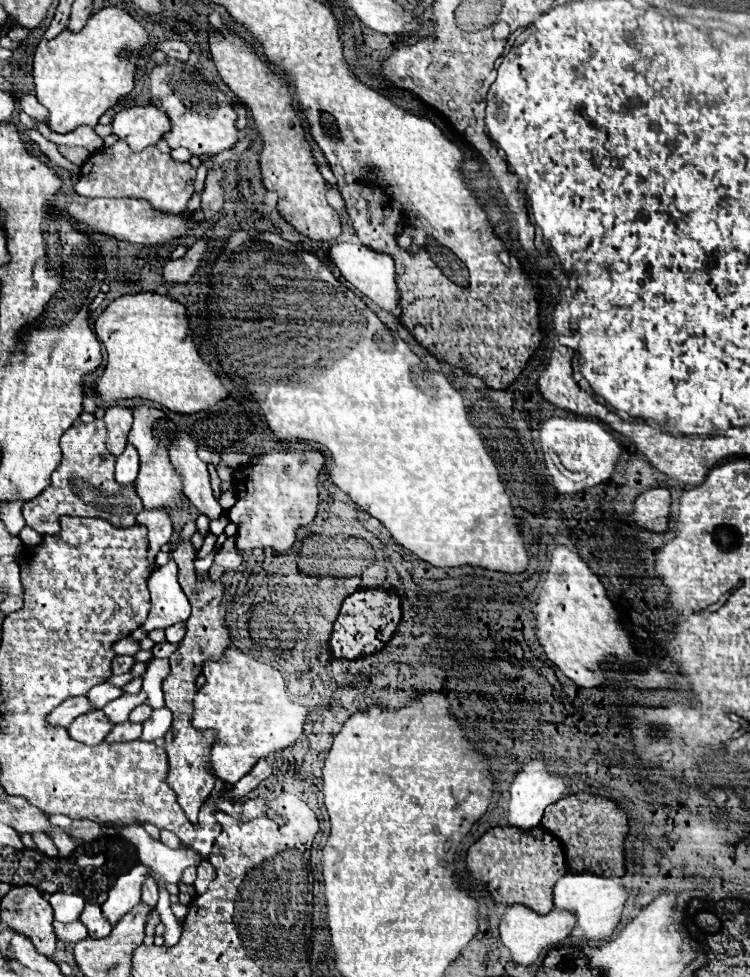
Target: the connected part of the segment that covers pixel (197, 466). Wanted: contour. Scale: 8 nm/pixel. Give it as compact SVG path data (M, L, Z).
M180 434L178 442L170 448L170 460L184 476L184 494L196 510L210 520L218 520L224 510L220 508L210 488L210 474L206 462L196 456L196 444L188 434Z

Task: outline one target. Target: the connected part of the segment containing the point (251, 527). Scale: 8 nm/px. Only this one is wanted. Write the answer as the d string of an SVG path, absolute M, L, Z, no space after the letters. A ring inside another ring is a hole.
M286 450L266 452L256 456L250 464L234 470L236 504L228 510L230 522L238 526L236 548L274 548L276 552L288 552L296 540L296 532L308 526L316 516L318 506L318 472L324 466L320 452Z

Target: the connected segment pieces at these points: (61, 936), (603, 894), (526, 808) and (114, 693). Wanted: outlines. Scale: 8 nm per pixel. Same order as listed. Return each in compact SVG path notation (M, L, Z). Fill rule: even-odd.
M54 922L54 934L58 940L62 942L68 942L68 944L74 944L74 942L80 942L88 936L88 930L82 922L72 922L72 924L60 924L60 922Z
M566 874L554 886L554 908L568 910L576 916L576 926L582 928L588 940L608 940L620 922L622 906L628 894L620 878L602 878L594 874Z
M530 762L528 766L524 766L512 786L510 786L510 800L508 800L508 824L514 826L514 828L520 828L520 830L530 830L534 826L540 824L542 820L542 814L546 810L546 806L558 802L560 798L566 796L566 782L554 774L550 774L542 762Z
M104 682L104 684L100 684L100 686L94 686L94 688L88 692L88 700L90 700L92 708L98 708L98 710L100 710L100 708L104 708L110 700L118 698L120 694L122 694L122 688L116 688L116 686Z

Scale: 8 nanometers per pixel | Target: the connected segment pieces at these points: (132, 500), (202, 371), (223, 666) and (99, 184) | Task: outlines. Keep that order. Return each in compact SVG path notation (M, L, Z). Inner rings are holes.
M102 420L90 424L74 422L62 436L62 462L52 474L52 484L22 506L26 526L38 534L56 534L60 532L60 516L94 516L104 518L114 526L128 528L136 524L136 516L142 512L140 498L136 496L134 486L122 488L114 480L114 462L116 458L104 448L106 428Z
M156 292L120 296L96 318L94 330L102 332L100 340L108 352L108 362L94 382L94 394L104 402L140 398L172 412L194 414L228 396L192 342L186 308L168 296Z
M230 646L220 658L206 660L202 670L206 684L196 692L192 702L192 726L200 732L216 732L216 742L210 748L210 770L216 778L234 784L260 758L282 752L300 738L306 708L292 700L278 668Z
M118 140L114 146L90 154L90 158L82 164L74 190L84 198L138 198L150 202L150 206L158 212L182 214L192 198L194 176L196 170L190 164L174 162L170 154L162 154L156 146L132 152L122 140Z

